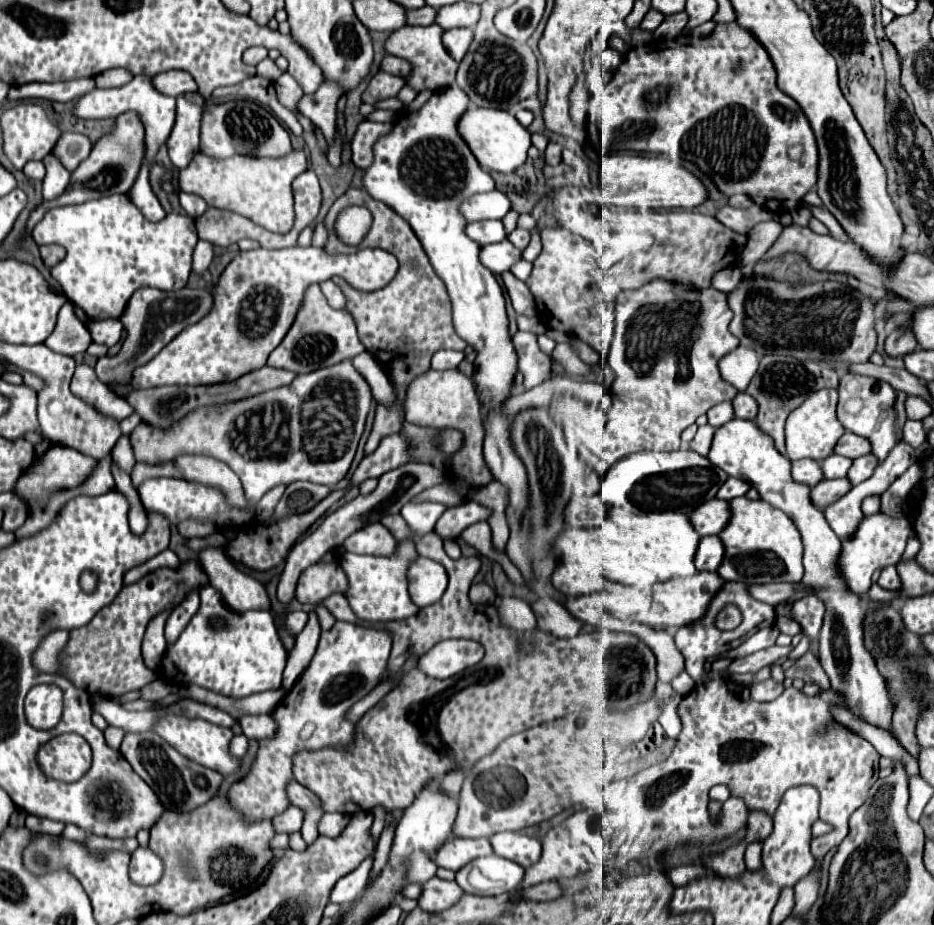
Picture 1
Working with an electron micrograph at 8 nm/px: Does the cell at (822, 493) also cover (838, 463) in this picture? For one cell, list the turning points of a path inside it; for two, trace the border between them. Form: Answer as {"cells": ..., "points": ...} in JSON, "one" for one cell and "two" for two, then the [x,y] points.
{"cells":"two","points":[[824,478],[837,479],[844,478],[847,476]]}

